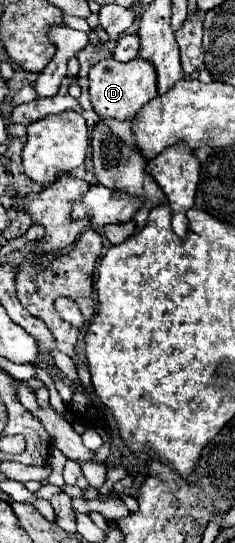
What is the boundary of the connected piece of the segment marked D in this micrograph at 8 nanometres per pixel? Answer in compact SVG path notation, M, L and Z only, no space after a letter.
M114 58L100 60L94 64L88 72L88 84L90 84L90 100L94 110L100 118L116 118L116 120L132 120L136 112L150 102L154 96L158 96L156 86L156 72L154 66L142 58L134 58L128 64L122 64Z

